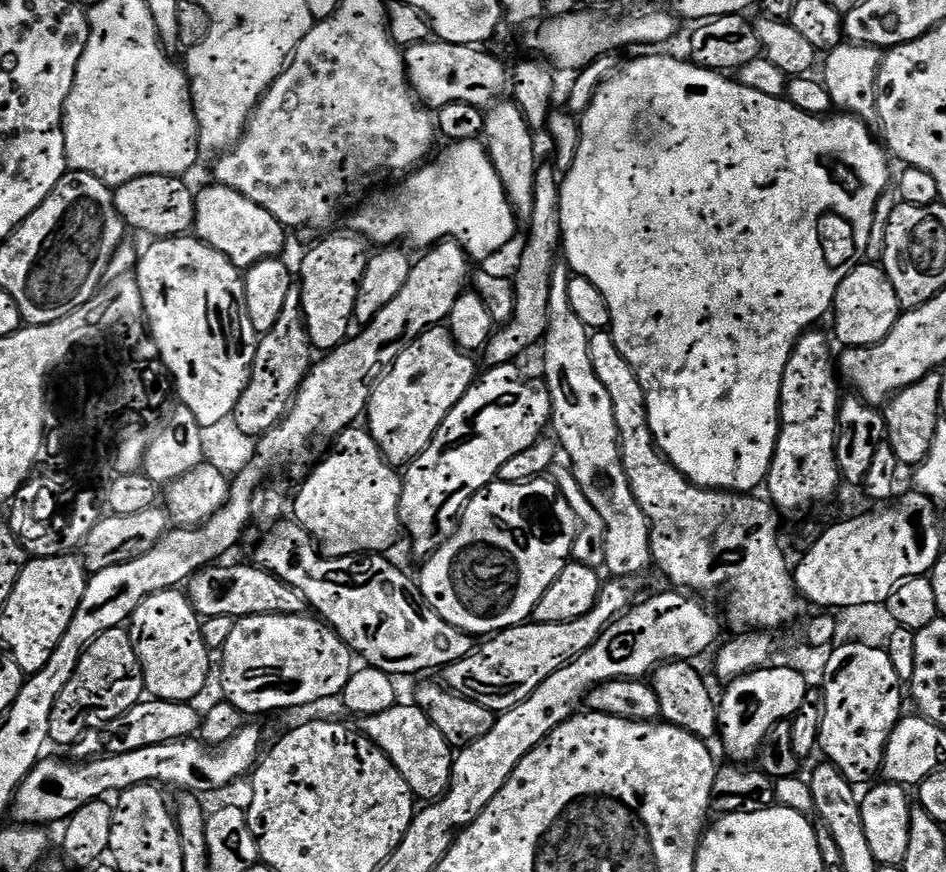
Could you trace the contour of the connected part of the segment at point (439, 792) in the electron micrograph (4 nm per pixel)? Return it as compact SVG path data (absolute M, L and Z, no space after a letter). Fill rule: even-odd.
M398 702L390 710L382 710L382 714L363 717L362 728L363 735L367 736L373 744L377 744L390 758L390 762L402 774L402 778L410 786L413 797L424 799L424 802L439 800L443 796L448 783L452 777L452 761L454 759L453 749L450 747L448 740L442 733L430 722L428 713L415 703Z

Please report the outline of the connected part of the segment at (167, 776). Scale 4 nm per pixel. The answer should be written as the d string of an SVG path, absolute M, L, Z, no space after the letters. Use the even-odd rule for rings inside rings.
M244 728L236 732L225 744L211 748L200 738L162 742L158 746L146 746L126 754L100 754L89 759L88 764L67 764L64 760L42 758L32 767L28 777L20 783L14 801L14 816L24 826L59 825L69 820L92 800L111 797L139 784L177 784L192 792L216 792L228 788L255 769L262 756L260 743L264 736L256 728Z

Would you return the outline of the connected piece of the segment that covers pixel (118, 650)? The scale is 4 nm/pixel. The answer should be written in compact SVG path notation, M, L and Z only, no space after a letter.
M121 626L106 630L89 644L74 670L74 678L62 690L52 711L50 737L60 740L64 732L75 726L76 720L101 720L107 722L126 714L145 699L144 668L136 653L136 641L127 627Z

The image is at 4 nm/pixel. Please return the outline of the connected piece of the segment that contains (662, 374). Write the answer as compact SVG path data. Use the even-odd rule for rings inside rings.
M640 56L632 60L628 65L621 67L617 75L611 80L604 81L603 86L597 90L592 99L592 104L579 117L580 143L577 146L576 157L567 165L568 173L560 180L560 213L562 214L562 256L569 269L575 275L582 278L590 278L598 290L602 290L602 296L606 298L606 304L610 306L612 315L612 327L610 329L614 342L630 362L632 373L636 381L644 391L644 408L648 412L648 425L652 436L656 439L656 447L664 453L664 459L671 462L681 474L686 477L689 484L697 484L700 488L717 488L719 492L747 492L757 491L756 487L763 485L768 479L768 471L774 458L774 450L780 433L780 391L782 390L782 374L786 370L786 362L790 362L790 354L796 349L798 338L804 332L815 329L816 324L824 315L833 311L838 294L838 286L842 286L842 278L850 274L865 259L867 243L870 240L870 232L874 225L875 206L882 198L884 192L889 191L888 184L888 160L889 153L885 145L879 139L872 137L869 126L863 119L849 114L816 115L800 110L787 98L771 96L770 94L758 94L750 86L740 83L739 79L730 77L723 71L715 68L701 68L691 59L679 60L676 56Z

